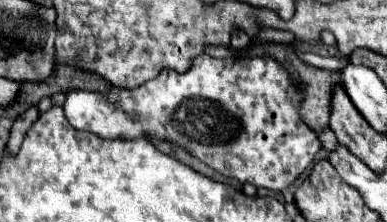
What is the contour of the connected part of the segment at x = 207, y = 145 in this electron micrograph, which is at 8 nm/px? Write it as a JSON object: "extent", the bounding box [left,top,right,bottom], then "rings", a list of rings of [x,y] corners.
{"extent":[63,53,321,191],"rings":[[[201,53],[199,57],[195,57],[191,69],[187,73],[175,73],[175,71],[169,71],[165,69],[163,73],[159,73],[159,77],[135,87],[135,89],[115,89],[111,93],[111,97],[105,97],[105,95],[99,95],[99,93],[93,93],[93,91],[83,91],[83,89],[71,89],[65,93],[65,103],[63,103],[63,109],[65,109],[65,117],[69,119],[71,125],[75,125],[75,129],[81,129],[81,131],[93,131],[101,137],[107,137],[107,139],[115,139],[115,137],[127,137],[127,139],[135,139],[135,137],[141,137],[141,135],[157,135],[161,139],[167,139],[167,141],[175,141],[177,145],[183,145],[183,149],[191,151],[199,161],[207,163],[209,167],[213,167],[215,171],[219,171],[221,175],[225,177],[235,177],[239,179],[241,183],[251,183],[255,187],[267,187],[271,191],[283,191],[293,179],[297,179],[305,169],[307,165],[313,161],[315,153],[321,149],[319,145],[319,139],[317,139],[317,133],[311,131],[301,119],[299,119],[299,111],[297,111],[297,103],[301,101],[301,95],[293,83],[293,79],[289,77],[289,73],[285,73],[285,69],[275,63],[275,59],[269,59],[269,57],[259,57],[259,59],[213,59],[205,53]]]}

